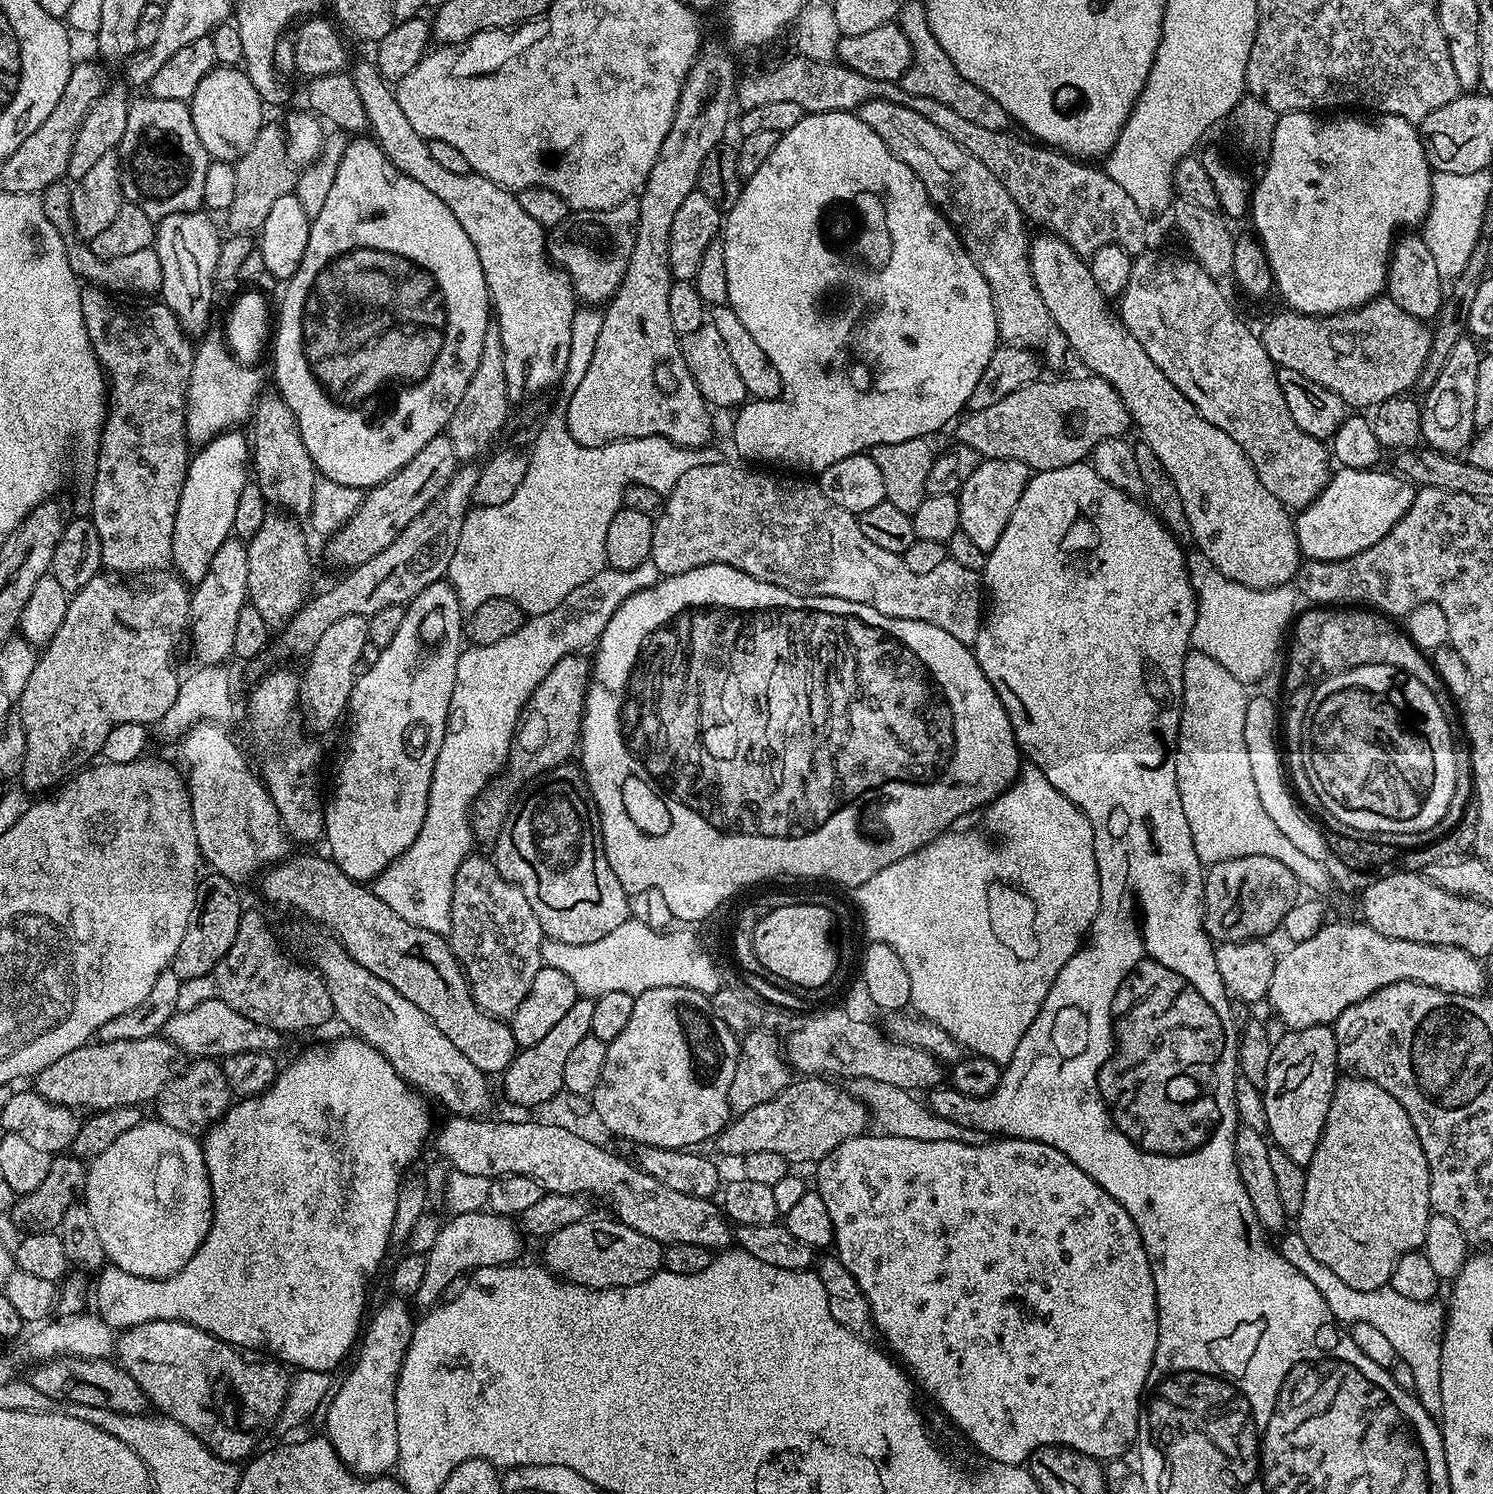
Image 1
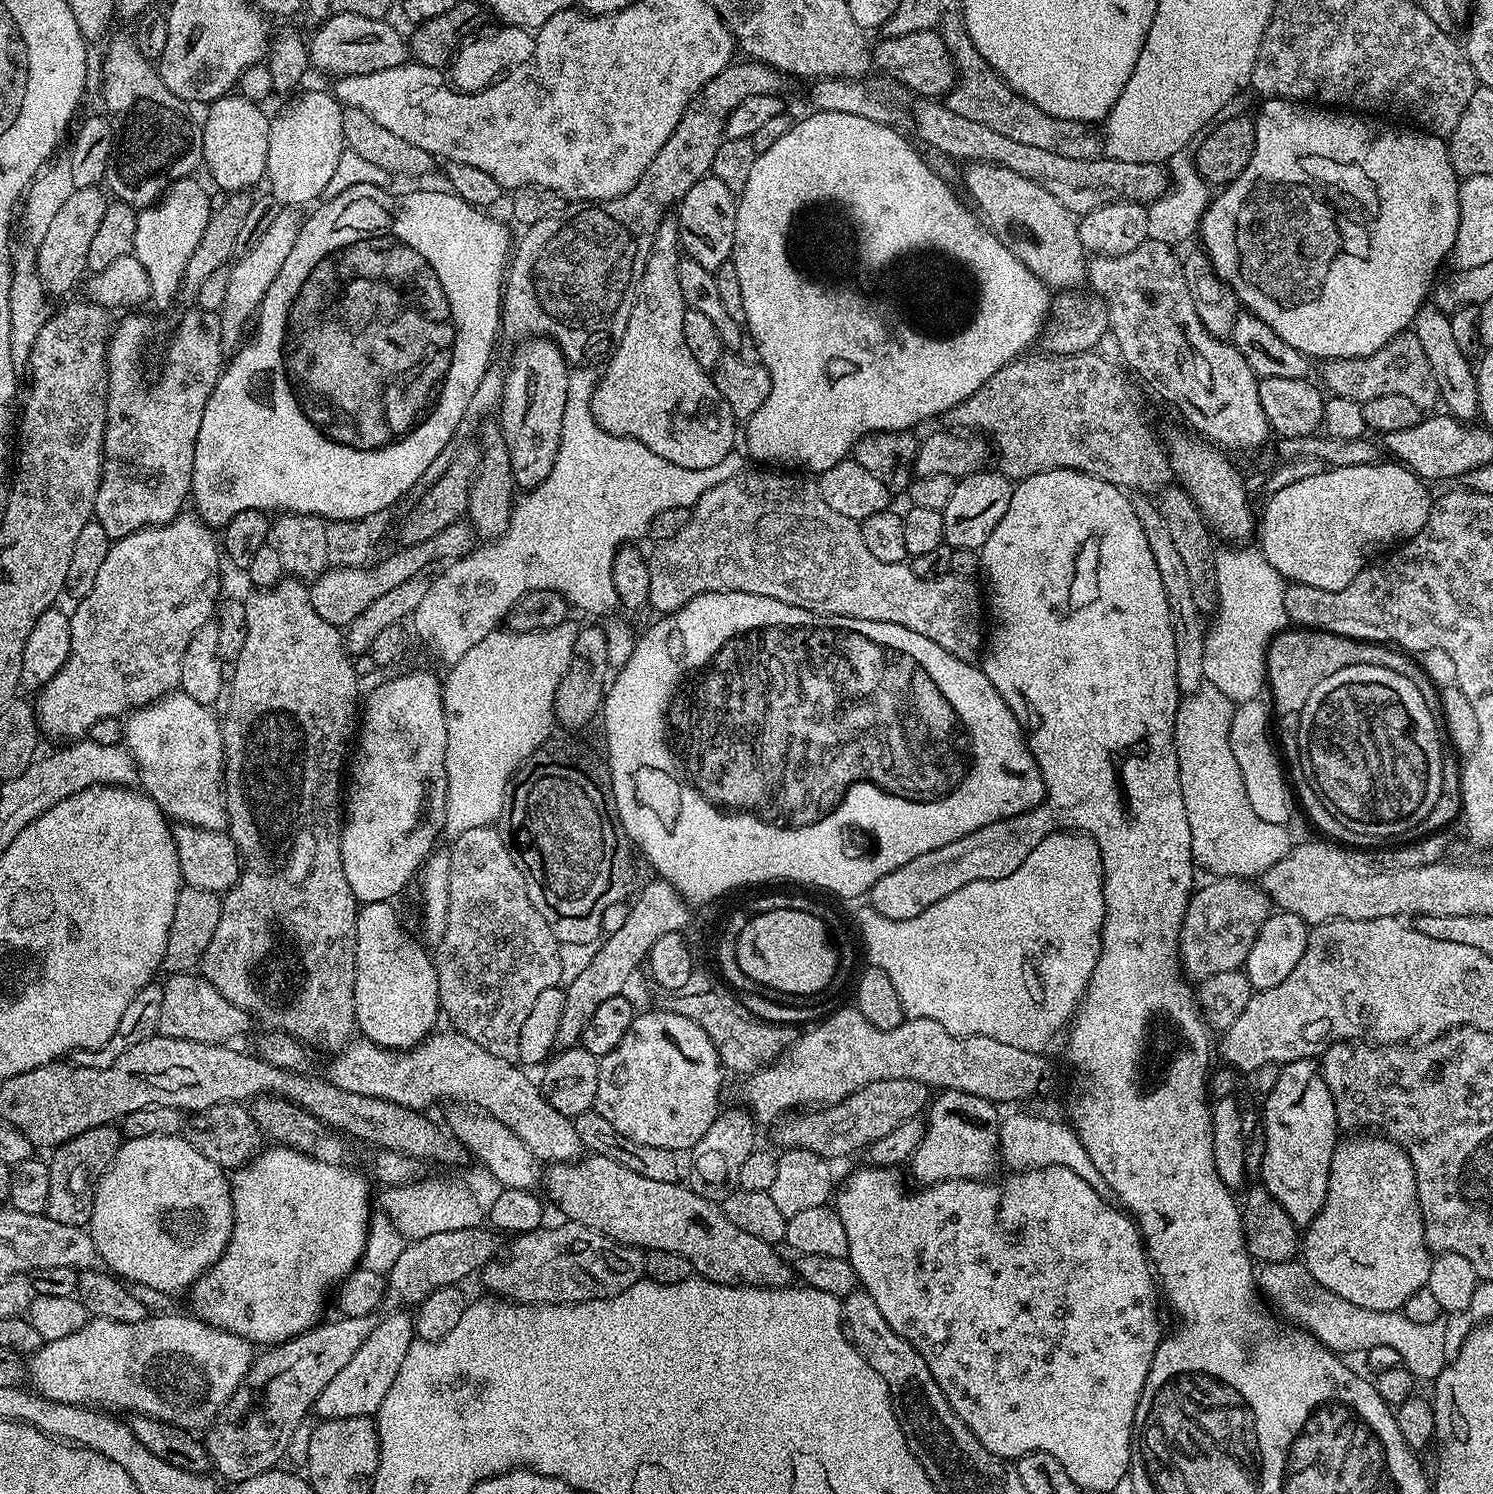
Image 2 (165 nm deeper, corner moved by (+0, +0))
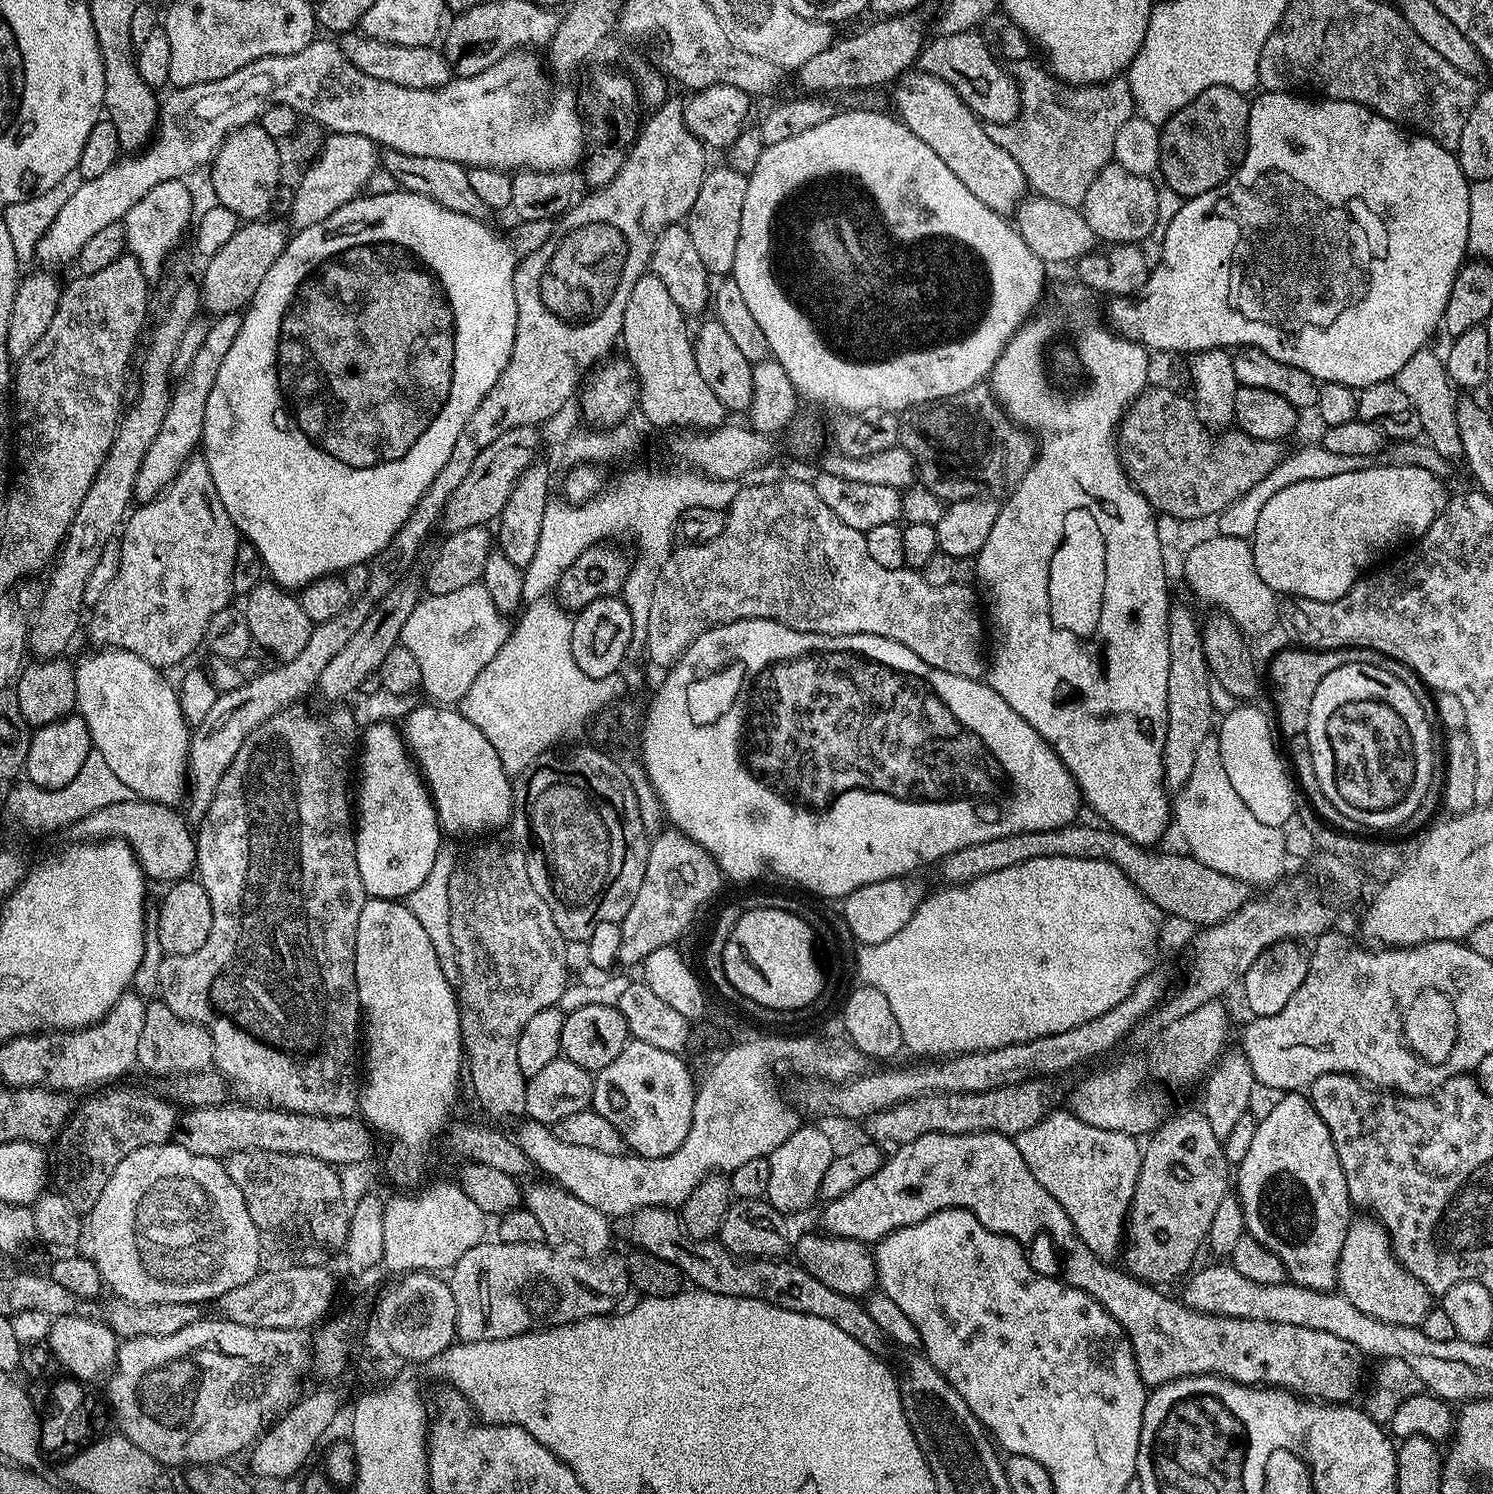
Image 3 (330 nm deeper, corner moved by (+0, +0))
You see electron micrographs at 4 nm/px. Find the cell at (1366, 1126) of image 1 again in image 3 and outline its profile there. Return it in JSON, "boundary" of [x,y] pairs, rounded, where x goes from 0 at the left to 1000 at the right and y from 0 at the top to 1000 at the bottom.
{"boundary":[[[921,815],[906,816],[899,833],[895,859],[898,867],[904,869],[912,880],[936,888],[949,888],[960,875],[960,865],[946,853],[938,847],[932,839],[932,829],[927,820]]]}

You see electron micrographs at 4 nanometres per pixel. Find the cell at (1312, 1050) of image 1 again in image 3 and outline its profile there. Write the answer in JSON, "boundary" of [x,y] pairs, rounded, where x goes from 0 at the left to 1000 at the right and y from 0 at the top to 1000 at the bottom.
{"boundary":[[[873,730],[861,731],[856,740],[843,750],[837,770],[835,772],[835,775],[832,775],[832,778],[827,782],[827,798],[830,801],[831,809],[833,811],[835,827],[840,828],[843,833],[848,834],[848,837],[851,837],[857,842],[862,856],[865,859],[871,859],[873,862],[883,865],[891,865],[896,861],[896,845],[899,839],[899,833],[902,831],[903,822],[907,816],[907,807],[902,794],[902,786],[899,786],[899,778],[896,778],[896,770],[894,770],[894,764],[891,762],[891,756],[888,756],[888,751],[885,751],[885,748],[883,748],[883,743],[880,743],[878,736]]]}

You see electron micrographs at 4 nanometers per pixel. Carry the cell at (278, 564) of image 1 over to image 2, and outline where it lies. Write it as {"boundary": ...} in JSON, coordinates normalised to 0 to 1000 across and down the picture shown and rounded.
{"boundary":[[[190,387],[186,388],[185,391],[180,394],[174,394],[169,396],[169,400],[163,402],[163,408],[165,408],[165,432],[162,432],[162,438],[159,438],[159,440],[157,442],[154,447],[154,463],[153,466],[153,475],[151,475],[150,479],[149,477],[149,497],[150,497],[150,541],[153,544],[153,551],[151,556],[155,560],[156,566],[160,571],[160,578],[162,580],[160,582],[159,590],[152,597],[149,598],[147,604],[147,614],[146,614],[146,620],[143,622],[143,628],[141,628],[141,633],[138,633],[138,636],[135,639],[133,646],[133,653],[136,653],[146,663],[146,665],[149,665],[149,668],[151,668],[154,671],[157,671],[157,673],[159,673],[167,680],[172,683],[177,685],[180,689],[183,691],[192,691],[196,695],[203,697],[204,699],[210,699],[212,701],[222,701],[222,703],[227,703],[234,697],[236,693],[238,679],[237,679],[237,649],[238,649],[238,612],[240,610],[240,603],[238,599],[234,596],[234,590],[232,590],[232,584],[229,582],[229,569],[228,568],[228,556],[229,554],[229,522],[228,525],[228,516],[231,516],[232,509],[230,511],[230,505],[233,503],[233,495],[236,495],[237,488],[240,485],[240,465],[238,464],[238,451],[236,444],[236,440],[232,434],[230,433],[230,423],[227,420],[222,418],[218,414],[214,412],[211,410],[210,406],[208,405],[208,398],[207,392],[203,388],[198,387]]]}

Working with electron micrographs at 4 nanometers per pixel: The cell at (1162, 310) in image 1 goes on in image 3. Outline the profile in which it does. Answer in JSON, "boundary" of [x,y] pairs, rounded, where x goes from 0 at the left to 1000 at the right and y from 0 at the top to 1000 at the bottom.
{"boundary":[[[691,130],[684,134],[679,143],[679,152],[694,172],[703,177],[710,177],[712,174],[723,174],[728,169],[735,168],[735,159],[733,154],[730,154],[725,141],[711,138],[711,135],[706,135],[700,131]]]}

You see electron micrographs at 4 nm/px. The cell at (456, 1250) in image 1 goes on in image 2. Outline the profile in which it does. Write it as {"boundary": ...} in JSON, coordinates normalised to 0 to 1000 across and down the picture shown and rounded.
{"boundary":[[[263,877],[261,881],[255,881],[252,884],[251,890],[248,890],[248,896],[242,898],[241,903],[221,922],[221,928],[213,933],[210,940],[211,947],[215,951],[230,950],[232,948],[240,949],[240,948],[251,948],[252,944],[256,941],[256,936],[259,936],[259,930],[266,921],[269,915],[269,909],[272,909],[272,904],[277,898],[277,884],[271,877]]]}

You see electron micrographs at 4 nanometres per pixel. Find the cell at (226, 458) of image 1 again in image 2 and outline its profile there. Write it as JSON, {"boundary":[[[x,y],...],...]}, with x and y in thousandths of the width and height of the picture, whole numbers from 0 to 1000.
{"boundary":[[[251,124],[234,124],[233,127],[230,127],[223,134],[217,134],[214,137],[215,139],[207,147],[206,145],[202,149],[201,156],[197,162],[197,167],[194,167],[189,181],[186,181],[186,186],[184,186],[181,194],[178,194],[178,197],[175,199],[173,211],[170,214],[171,223],[169,224],[169,228],[167,230],[165,229],[161,230],[157,234],[157,238],[158,239],[155,242],[153,240],[149,244],[146,256],[143,258],[143,264],[141,264],[141,266],[138,269],[138,274],[135,277],[135,285],[133,285],[127,335],[128,337],[131,337],[130,338],[131,345],[140,353],[149,354],[150,351],[154,349],[154,347],[157,347],[157,344],[162,344],[162,341],[174,341],[180,344],[199,343],[203,345],[213,345],[220,349],[250,347],[249,345],[253,345],[254,343],[259,342],[262,337],[267,337],[271,331],[273,333],[275,330],[277,323],[280,323],[283,320],[283,317],[285,317],[285,312],[288,312],[288,309],[291,309],[291,307],[293,307],[293,304],[296,304],[296,301],[303,297],[303,291],[305,293],[308,288],[308,284],[312,277],[312,272],[315,272],[315,266],[317,266],[317,261],[320,261],[320,256],[323,256],[323,250],[326,250],[326,248],[330,243],[330,232],[332,230],[332,224],[334,226],[336,222],[336,193],[339,189],[339,180],[342,176],[342,163],[340,166],[340,153],[336,148],[327,145],[330,143],[326,141],[313,137],[309,133],[305,131],[302,127],[297,128],[273,129],[271,131],[262,131],[262,128],[260,126],[254,126]]]}

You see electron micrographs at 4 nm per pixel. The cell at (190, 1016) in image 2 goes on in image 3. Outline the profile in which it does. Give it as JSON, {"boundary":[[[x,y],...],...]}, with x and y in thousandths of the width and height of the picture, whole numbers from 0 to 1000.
{"boundary":[[[104,668],[99,672],[98,684],[95,687],[95,695],[92,697],[92,713],[109,722],[115,722],[125,718],[135,718],[143,712],[142,695],[139,689],[129,683],[123,683],[114,676],[109,669]]]}

